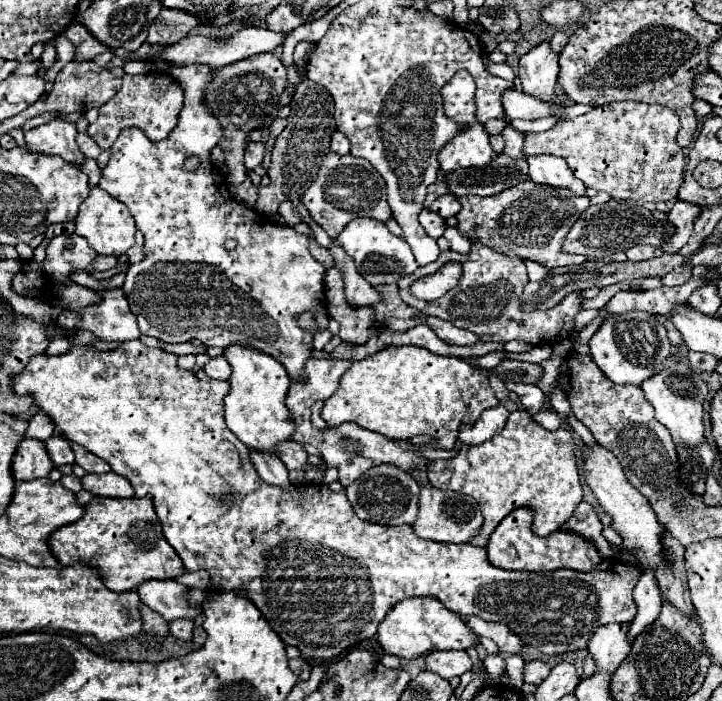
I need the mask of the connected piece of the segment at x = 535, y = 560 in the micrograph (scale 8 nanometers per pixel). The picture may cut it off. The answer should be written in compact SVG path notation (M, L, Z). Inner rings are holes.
M515 508L507 518L495 528L487 542L489 560L493 566L505 568L505 570L529 570L529 572L545 572L545 570L557 570L557 568L573 568L579 572L593 570L599 562L599 550L589 540L569 530L555 530L549 536L537 536L531 528L533 524L533 512L529 508Z

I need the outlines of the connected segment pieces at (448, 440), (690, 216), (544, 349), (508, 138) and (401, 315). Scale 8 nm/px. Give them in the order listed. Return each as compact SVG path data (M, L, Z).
M387 346L373 356L355 362L341 378L337 392L325 400L321 412L329 426L357 422L363 428L391 440L407 440L417 434L435 436L435 448L453 448L459 426L473 424L483 410L499 406L487 374L471 370L461 358L449 358L419 346Z
M675 200L673 208L669 210L667 220L677 226L677 232L675 232L671 244L667 244L663 248L663 252L675 254L687 244L689 236L693 234L693 222L699 214L701 214L701 208L697 204L691 204L691 202L685 202L685 200Z
M535 346L527 353L508 353L506 358L540 364L542 361L546 360L547 357L550 357L551 354L551 346Z
M507 126L505 130L503 130L503 140L505 140L505 148L503 148L503 154L507 154L509 158L525 158L525 154L523 154L523 134L521 132L517 132L517 130L513 130L511 126Z
M397 284L375 286L375 288L383 294L383 302L379 302L379 306L373 306L377 326L389 328L389 330L407 330L407 328L413 328L415 324L419 324L419 322L415 322L415 318L411 318L411 314L421 314L421 312L407 306L399 298Z

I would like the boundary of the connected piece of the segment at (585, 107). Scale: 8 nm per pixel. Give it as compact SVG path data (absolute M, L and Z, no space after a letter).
M569 104L565 110L563 110L563 116L569 120L569 118L575 118L575 116L581 116L585 112L591 110L591 104Z

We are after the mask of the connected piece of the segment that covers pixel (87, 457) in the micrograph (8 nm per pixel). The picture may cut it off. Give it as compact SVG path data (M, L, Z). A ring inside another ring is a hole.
M71 444L71 446L73 446L73 452L75 452L75 462L77 462L81 468L85 468L87 472L103 474L103 472L109 472L109 470L111 470L109 464L103 462L101 458L93 456L91 452L85 452L81 446L75 446L75 444Z

